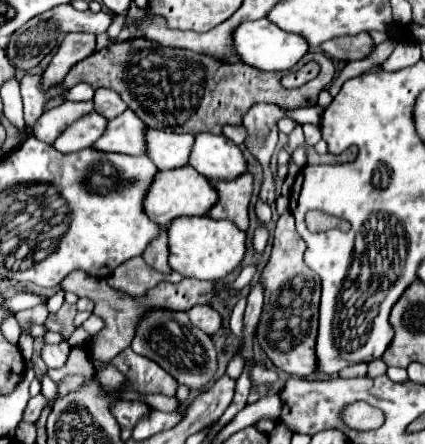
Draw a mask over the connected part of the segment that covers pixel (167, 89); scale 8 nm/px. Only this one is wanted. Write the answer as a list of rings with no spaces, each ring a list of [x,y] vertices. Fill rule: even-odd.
[[[125,40],[113,42],[111,46],[77,62],[63,82],[67,86],[89,82],[95,90],[115,90],[149,128],[191,134],[221,134],[225,124],[241,124],[241,118],[257,102],[273,102],[283,108],[317,104],[319,92],[329,86],[335,76],[335,66],[321,52],[309,52],[301,66],[309,60],[315,60],[321,66],[319,76],[301,88],[289,90],[281,84],[285,72],[265,72],[245,62],[219,62],[187,50],[161,48],[147,40]]]

